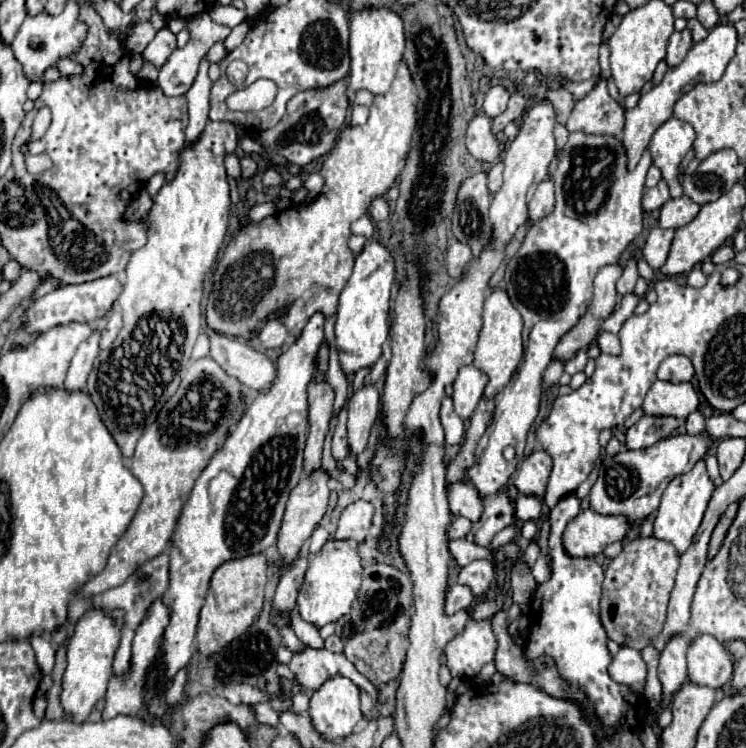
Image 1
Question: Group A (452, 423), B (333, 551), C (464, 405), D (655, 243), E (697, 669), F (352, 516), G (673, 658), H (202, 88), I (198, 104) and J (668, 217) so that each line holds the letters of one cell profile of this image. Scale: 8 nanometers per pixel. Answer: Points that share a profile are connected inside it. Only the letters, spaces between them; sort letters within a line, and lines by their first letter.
A
B
C
D
E
F
G
H I
J

